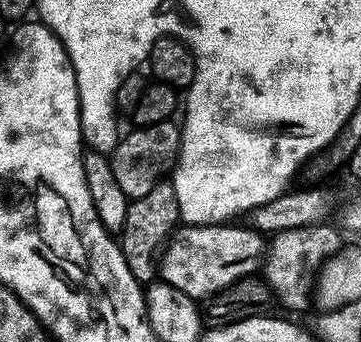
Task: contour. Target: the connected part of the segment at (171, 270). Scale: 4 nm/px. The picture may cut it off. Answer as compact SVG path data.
M217 223L181 228L167 242L159 258L159 276L166 283L170 283L170 287L178 287L178 291L197 299L203 297L211 299L217 293L229 289L235 281L253 276L266 261L266 254L264 255L266 237L255 227L243 229L236 224L240 223Z

